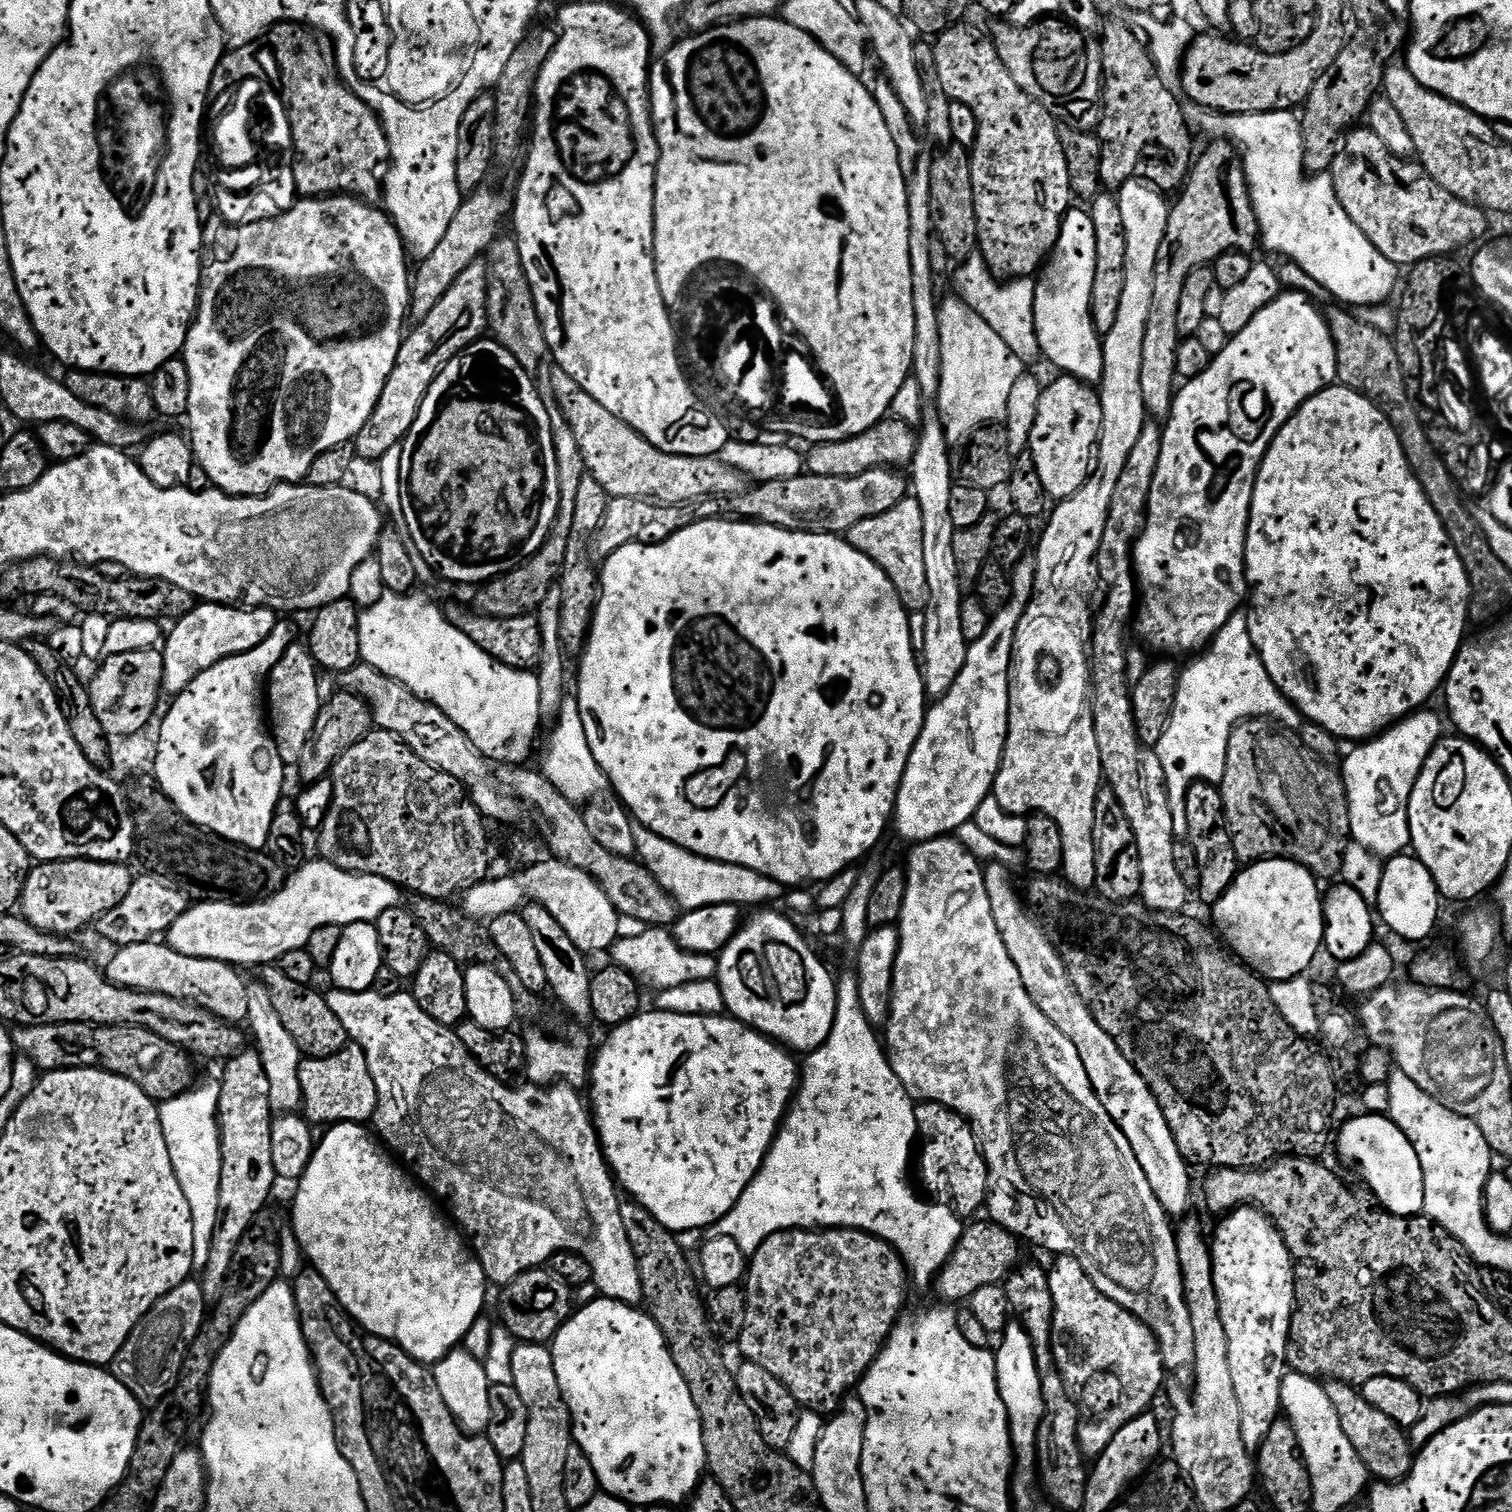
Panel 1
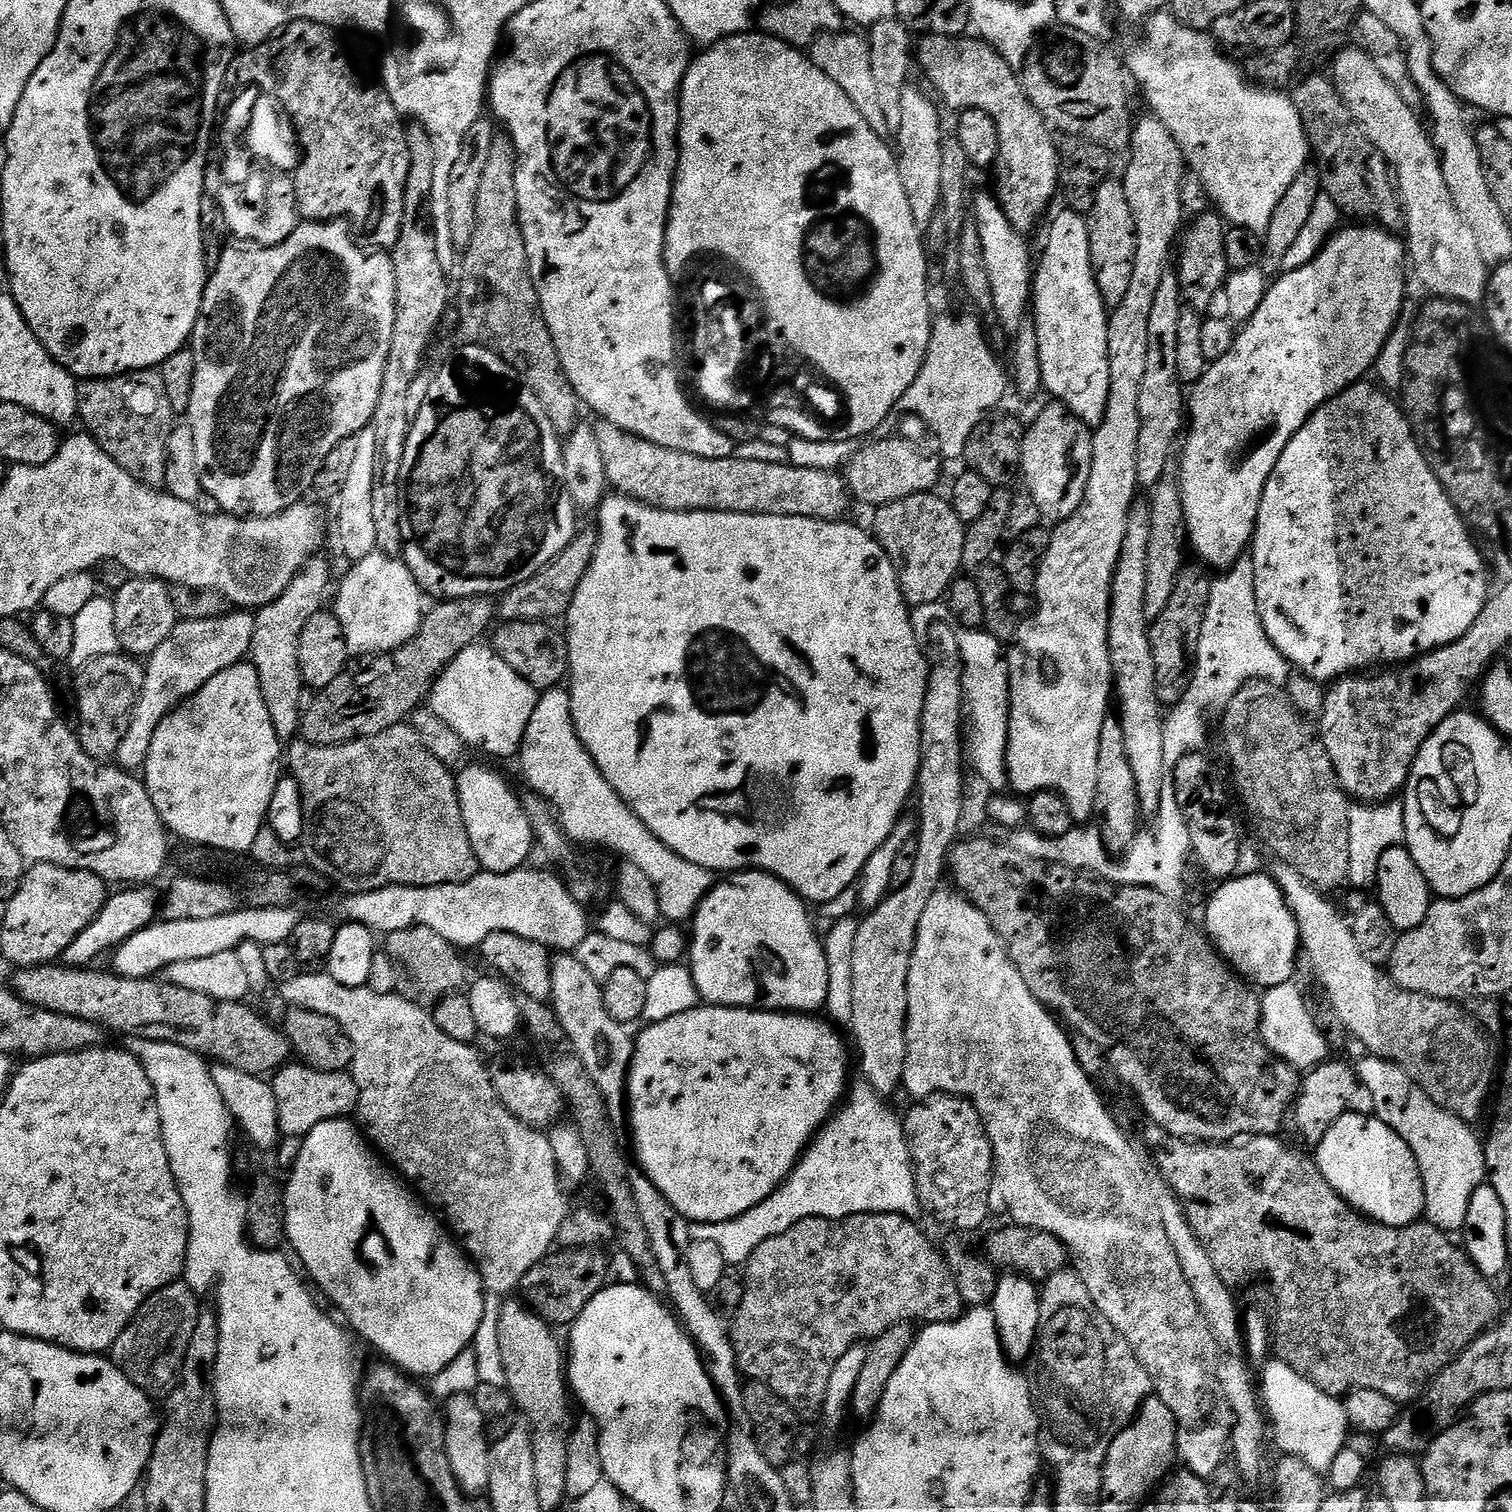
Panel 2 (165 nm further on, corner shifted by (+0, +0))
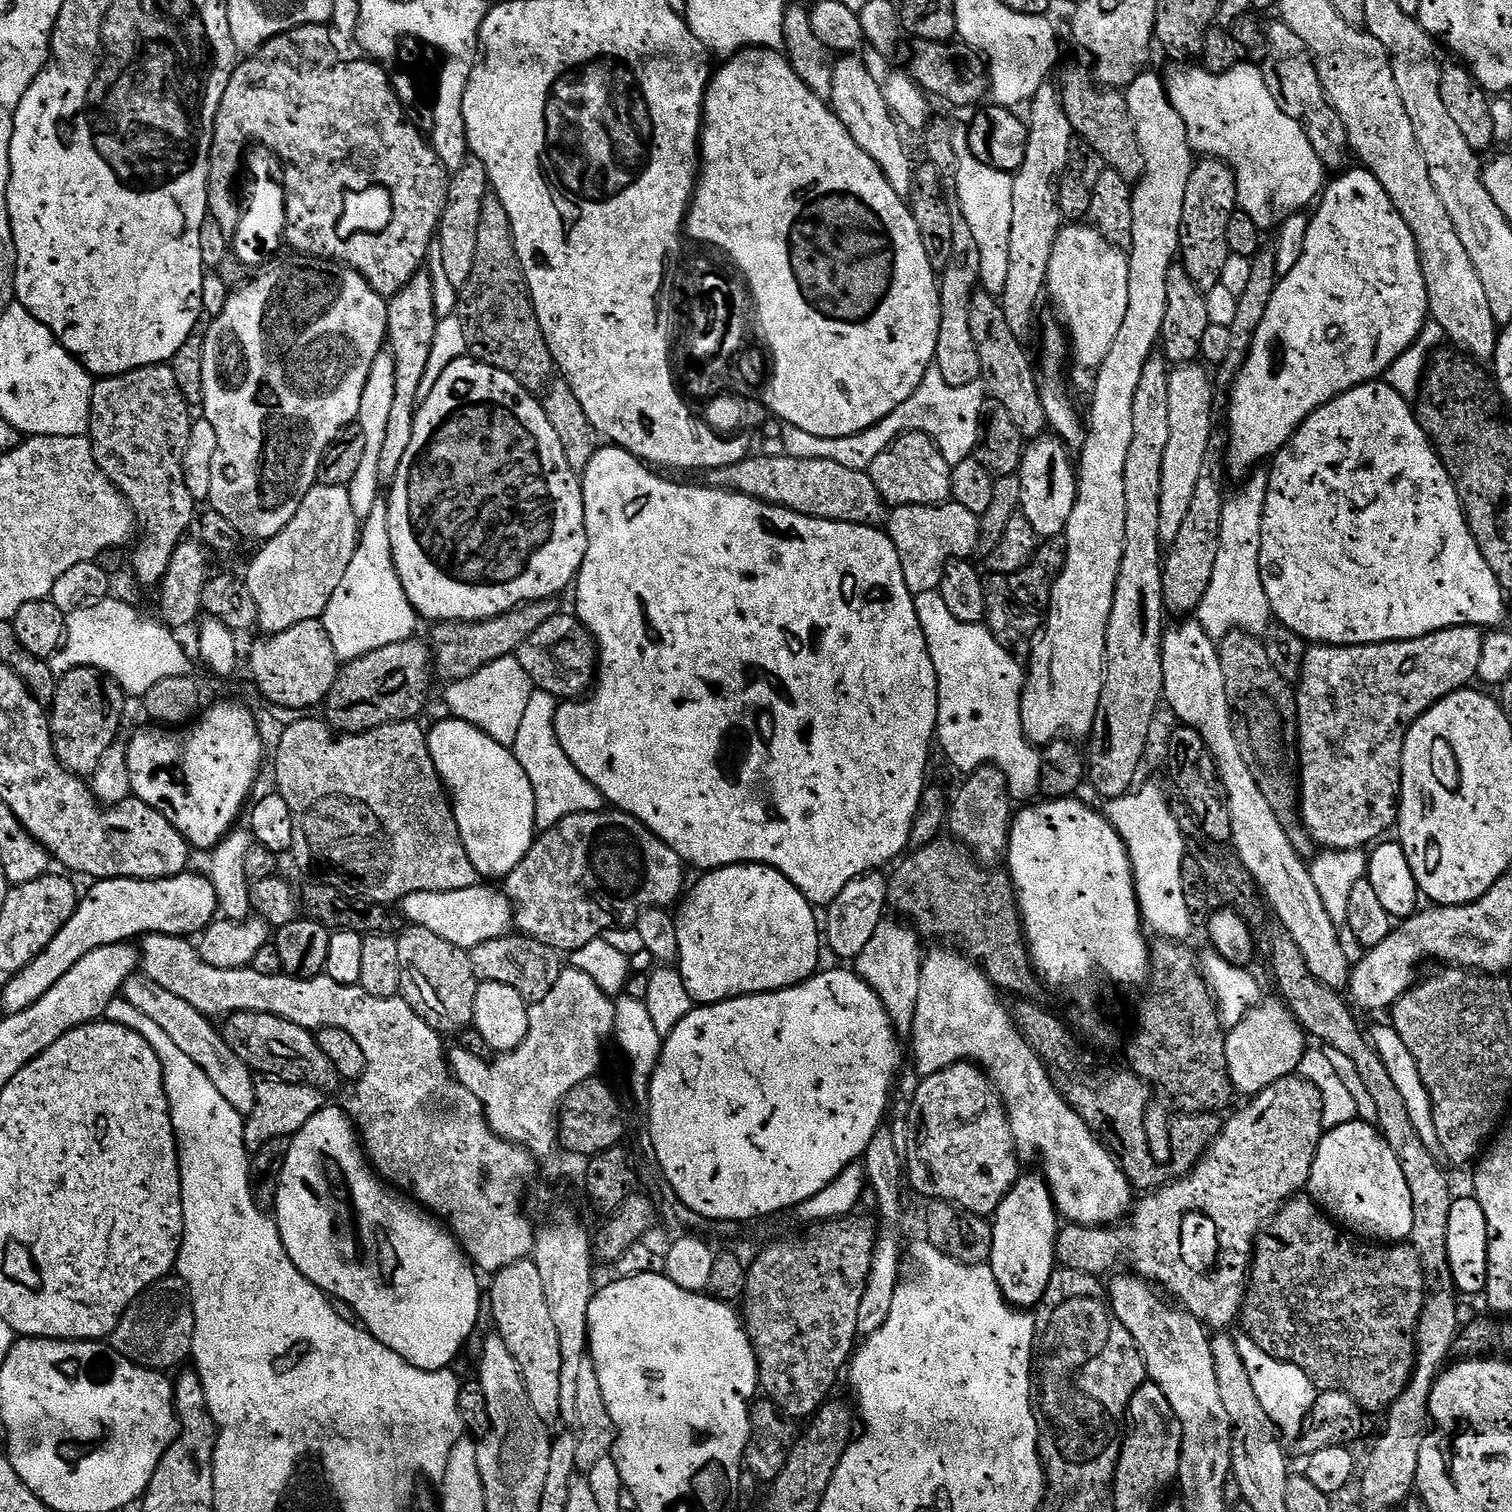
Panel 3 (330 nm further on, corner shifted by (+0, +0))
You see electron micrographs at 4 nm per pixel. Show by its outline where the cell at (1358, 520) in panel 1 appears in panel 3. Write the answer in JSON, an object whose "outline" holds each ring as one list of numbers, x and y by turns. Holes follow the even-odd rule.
{"outline":[[1369,382,1360,384,1357,388,1351,388,1344,392,1338,398,1334,398,1329,404,1324,404,1315,412,1306,418,1306,422,1297,432,1292,435,1290,442,1281,452,1276,453,1271,461,1272,468,1268,472,1268,489,1266,490,1266,506,1264,507,1264,517,1262,518,1262,550,1260,551,1260,573,1262,574,1262,586,1266,590,1266,598,1272,607,1273,617,1279,623,1285,624,1294,634,1298,634,1309,645,1317,644,1381,644,1391,640,1413,640,1422,638,1426,634,1434,634,1443,628,1458,628,1461,624,1471,624,1481,630,1492,630,1504,620,1504,599,1506,593,1500,587,1498,578,1494,578,1494,570,1486,566,1486,558,1482,558,1482,550,1478,550,1478,542,1474,534,1468,529,1468,519,1464,516,1464,508,1460,505,1460,499,1456,493,1456,483,1450,478,1446,470,1444,461,1433,445,1432,440,1425,434,1416,421,1416,413,1413,405,1402,398,1387,382]]}

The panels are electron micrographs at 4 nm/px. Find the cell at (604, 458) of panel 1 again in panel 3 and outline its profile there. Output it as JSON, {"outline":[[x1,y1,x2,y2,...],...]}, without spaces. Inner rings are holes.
{"outline":[[750,454,734,466,722,466,707,472,706,484,710,488,725,488,727,492,777,504,779,508,819,520,880,528,890,515,889,505,885,504,882,494,878,494,878,486,874,486,867,472,855,472,822,458,803,460,785,455]]}

